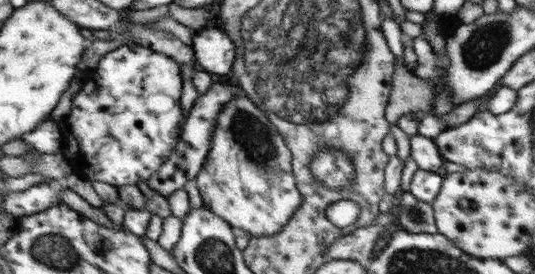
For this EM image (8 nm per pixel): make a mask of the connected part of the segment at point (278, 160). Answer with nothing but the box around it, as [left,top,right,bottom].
[197,92,303,236]

